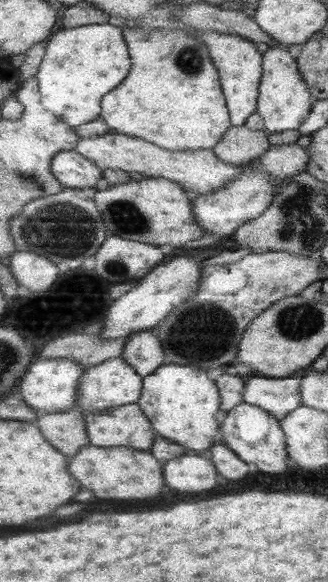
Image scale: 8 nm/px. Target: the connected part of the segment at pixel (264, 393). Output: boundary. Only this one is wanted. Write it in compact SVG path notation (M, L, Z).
M255 374L246 381L243 401L263 407L276 419L284 419L303 405L302 377L276 378Z

